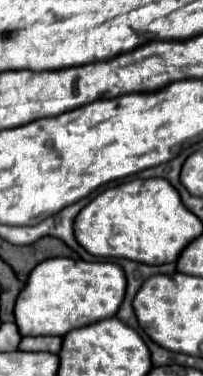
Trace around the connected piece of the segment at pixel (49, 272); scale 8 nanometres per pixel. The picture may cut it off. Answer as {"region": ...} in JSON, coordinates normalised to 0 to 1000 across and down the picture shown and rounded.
{"region":[[[236,686],[158,718],[79,798],[79,867],[108,894],[325,894],[365,872],[571,840],[611,782],[611,718],[562,697]]]}

